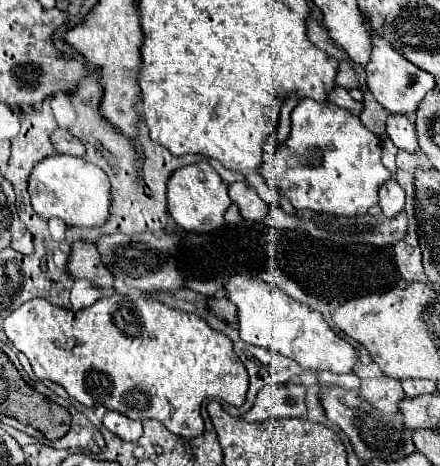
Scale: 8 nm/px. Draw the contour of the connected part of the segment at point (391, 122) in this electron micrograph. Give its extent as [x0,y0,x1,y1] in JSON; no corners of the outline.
[386,115,420,153]

